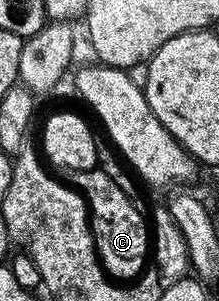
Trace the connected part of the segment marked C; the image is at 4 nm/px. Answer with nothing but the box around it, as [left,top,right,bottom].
[72,167,151,278]

